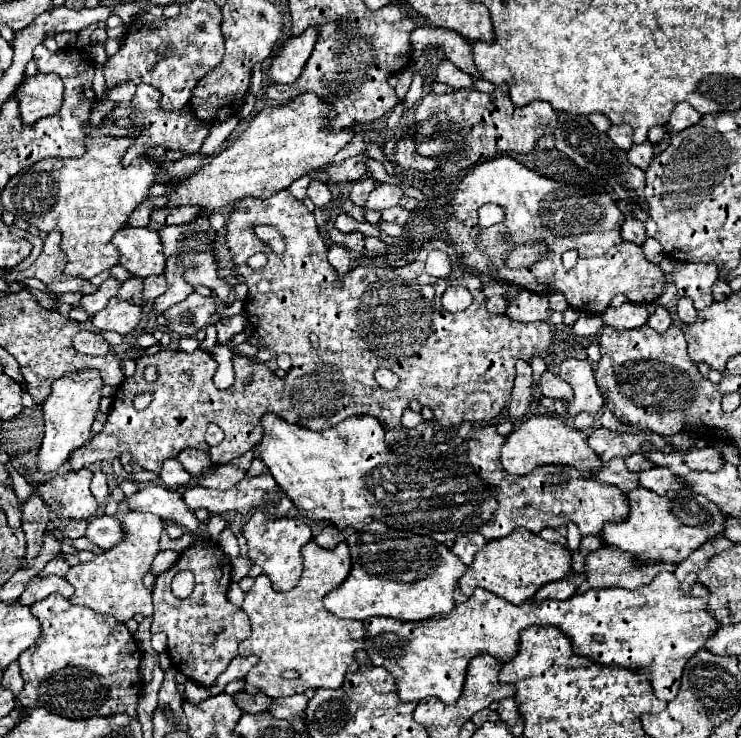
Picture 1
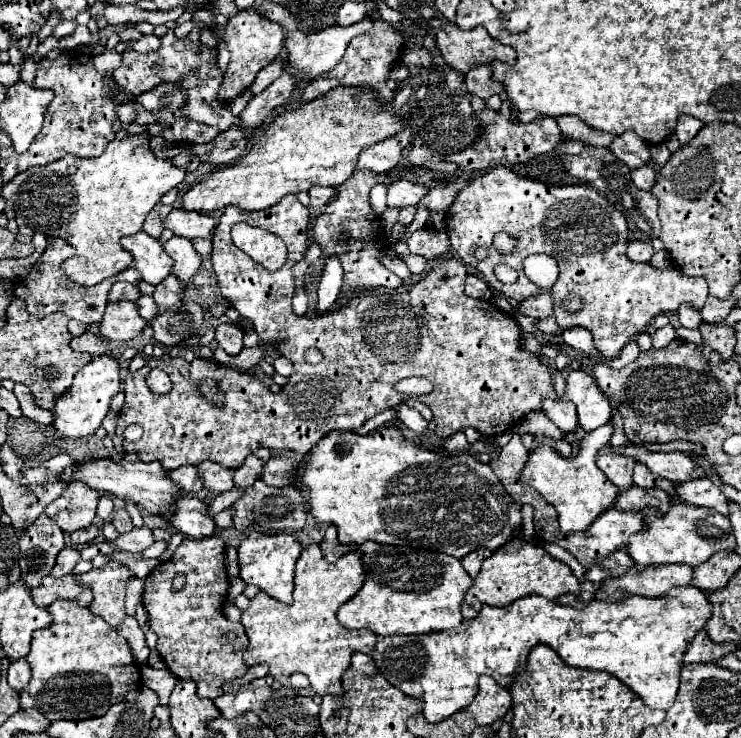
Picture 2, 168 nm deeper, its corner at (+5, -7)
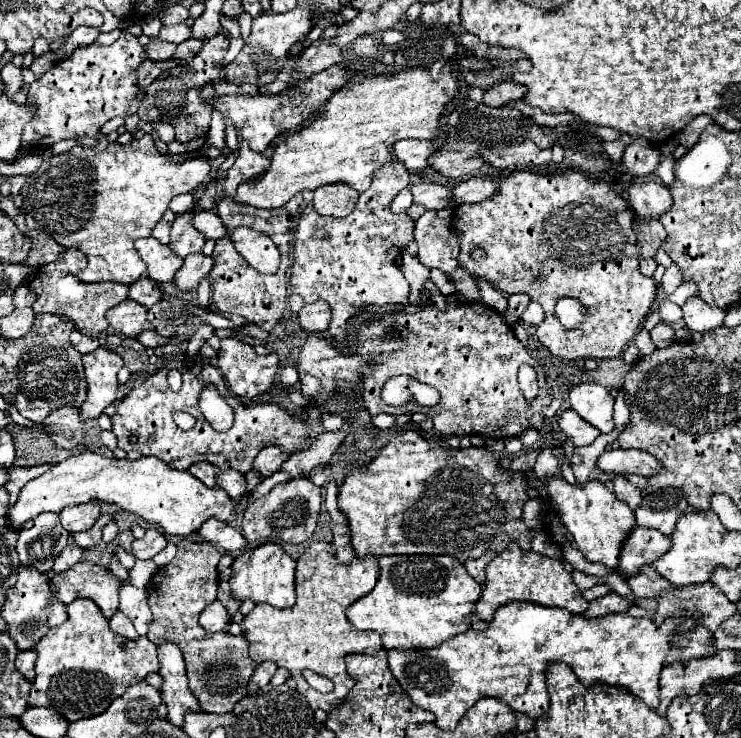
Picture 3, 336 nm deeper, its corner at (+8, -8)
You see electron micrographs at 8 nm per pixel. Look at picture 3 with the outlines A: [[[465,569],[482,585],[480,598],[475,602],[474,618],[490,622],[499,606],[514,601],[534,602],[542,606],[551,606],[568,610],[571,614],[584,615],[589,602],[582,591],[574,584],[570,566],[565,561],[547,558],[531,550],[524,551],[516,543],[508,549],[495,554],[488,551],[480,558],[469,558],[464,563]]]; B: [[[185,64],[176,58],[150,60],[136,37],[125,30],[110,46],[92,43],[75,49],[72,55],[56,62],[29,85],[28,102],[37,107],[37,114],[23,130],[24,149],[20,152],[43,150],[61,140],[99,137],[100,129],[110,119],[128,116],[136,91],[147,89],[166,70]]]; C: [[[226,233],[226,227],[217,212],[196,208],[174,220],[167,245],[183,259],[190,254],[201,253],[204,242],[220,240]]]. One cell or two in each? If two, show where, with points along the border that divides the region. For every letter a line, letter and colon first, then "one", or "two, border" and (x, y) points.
A: two, border (497, 554), (485, 566), (482, 584)
B: two, border (147, 58), (135, 69), (135, 84), (139, 88)
C: two, border (192, 212), (191, 223), (206, 240)

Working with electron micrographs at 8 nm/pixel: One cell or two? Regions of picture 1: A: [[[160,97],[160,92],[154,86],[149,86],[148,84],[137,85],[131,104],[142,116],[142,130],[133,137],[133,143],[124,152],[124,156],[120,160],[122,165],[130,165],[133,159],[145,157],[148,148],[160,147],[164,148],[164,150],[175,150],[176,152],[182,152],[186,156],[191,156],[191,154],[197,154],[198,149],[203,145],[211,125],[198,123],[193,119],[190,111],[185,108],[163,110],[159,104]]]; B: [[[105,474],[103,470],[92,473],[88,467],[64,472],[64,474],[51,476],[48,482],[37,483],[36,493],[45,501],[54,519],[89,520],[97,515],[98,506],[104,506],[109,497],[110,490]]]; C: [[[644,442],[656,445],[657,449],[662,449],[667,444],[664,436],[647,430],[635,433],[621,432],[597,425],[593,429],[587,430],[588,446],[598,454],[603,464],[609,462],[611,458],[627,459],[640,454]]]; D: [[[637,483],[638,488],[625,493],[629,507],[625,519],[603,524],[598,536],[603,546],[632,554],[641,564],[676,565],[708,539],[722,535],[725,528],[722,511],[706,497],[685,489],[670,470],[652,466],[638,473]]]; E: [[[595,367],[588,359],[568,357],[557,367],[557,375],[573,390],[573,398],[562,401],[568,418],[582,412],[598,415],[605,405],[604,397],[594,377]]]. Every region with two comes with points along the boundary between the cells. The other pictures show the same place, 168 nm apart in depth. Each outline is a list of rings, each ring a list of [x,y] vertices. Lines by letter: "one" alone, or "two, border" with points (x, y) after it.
A: one
B: two, border (93, 473), (89, 483), (89, 490), (98, 505)
C: one
D: two, border (639, 487), (645, 487), (660, 494), (671, 490), (684, 489)
E: one

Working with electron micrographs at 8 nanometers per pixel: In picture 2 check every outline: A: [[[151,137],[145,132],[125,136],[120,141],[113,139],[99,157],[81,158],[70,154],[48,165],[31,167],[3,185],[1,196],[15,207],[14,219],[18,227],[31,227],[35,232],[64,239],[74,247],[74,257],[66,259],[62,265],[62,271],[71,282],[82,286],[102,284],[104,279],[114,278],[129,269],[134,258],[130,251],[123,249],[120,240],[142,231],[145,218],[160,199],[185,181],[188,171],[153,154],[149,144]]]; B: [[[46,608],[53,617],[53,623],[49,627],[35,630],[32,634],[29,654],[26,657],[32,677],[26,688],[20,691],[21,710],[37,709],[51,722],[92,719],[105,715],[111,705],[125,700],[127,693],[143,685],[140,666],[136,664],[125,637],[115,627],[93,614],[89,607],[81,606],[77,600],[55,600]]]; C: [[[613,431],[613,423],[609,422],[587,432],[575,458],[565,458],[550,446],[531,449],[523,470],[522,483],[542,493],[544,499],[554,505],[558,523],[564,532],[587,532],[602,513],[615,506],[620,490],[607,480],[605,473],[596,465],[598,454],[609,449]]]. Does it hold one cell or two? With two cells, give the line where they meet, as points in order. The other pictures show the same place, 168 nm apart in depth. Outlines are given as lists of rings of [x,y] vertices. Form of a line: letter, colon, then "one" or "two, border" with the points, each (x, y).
A: one
B: one
C: one

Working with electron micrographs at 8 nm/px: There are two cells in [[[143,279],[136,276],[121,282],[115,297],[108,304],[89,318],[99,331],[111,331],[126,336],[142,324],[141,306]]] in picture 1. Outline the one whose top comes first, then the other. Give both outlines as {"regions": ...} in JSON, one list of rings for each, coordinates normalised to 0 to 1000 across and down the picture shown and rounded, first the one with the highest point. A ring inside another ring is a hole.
{"regions":[[[[175,374],[175,377],[163,382],[162,390],[159,390],[155,402],[169,407],[169,409],[177,409],[185,415],[192,415],[192,394],[193,394],[193,378],[184,374]]],[[[148,404],[146,412],[120,431],[134,449],[150,449],[170,455],[192,439],[190,415],[169,409],[163,404]]]]}

